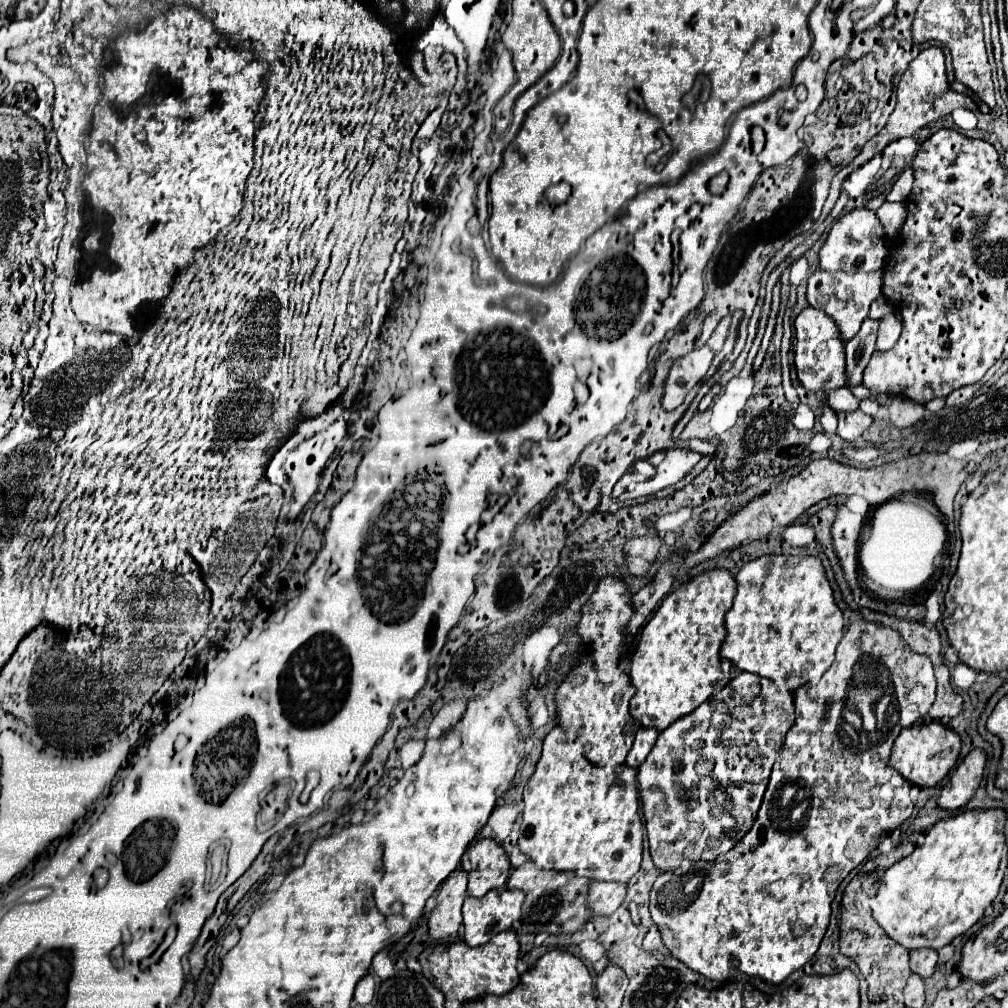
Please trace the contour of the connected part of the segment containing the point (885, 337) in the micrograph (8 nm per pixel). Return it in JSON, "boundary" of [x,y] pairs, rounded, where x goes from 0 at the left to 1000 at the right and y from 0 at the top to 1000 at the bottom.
{"boundary":[[[884,310],[872,317],[872,331],[870,331],[870,347],[886,345],[894,331],[894,317],[890,310]]]}

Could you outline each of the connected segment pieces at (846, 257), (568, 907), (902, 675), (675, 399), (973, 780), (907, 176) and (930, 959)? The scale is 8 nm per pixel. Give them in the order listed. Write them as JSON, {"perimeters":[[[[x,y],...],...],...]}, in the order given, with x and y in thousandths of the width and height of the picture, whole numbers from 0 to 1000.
{"perimeters":[[[[848,206],[842,212],[838,212],[836,216],[832,216],[828,220],[828,224],[822,228],[820,238],[813,250],[814,256],[814,268],[820,270],[866,270],[866,268],[874,268],[880,260],[882,248],[878,246],[878,228],[876,222],[872,220],[872,216],[868,214],[868,210],[860,208],[860,206]]],[[[523,853],[519,859],[511,861],[503,873],[503,881],[519,883],[523,887],[519,897],[519,909],[517,915],[525,921],[525,925],[533,927],[537,925],[537,919],[545,927],[568,927],[576,923],[588,909],[584,901],[584,871],[570,869],[566,865],[551,865],[551,863],[539,863],[529,857],[529,853]]],[[[850,615],[840,623],[838,631],[834,633],[834,637],[830,641],[830,653],[828,653],[826,661],[814,671],[811,681],[807,679],[803,685],[799,685],[799,681],[797,681],[793,687],[797,687],[797,694],[791,696],[791,706],[789,706],[791,714],[789,714],[787,722],[781,726],[779,738],[773,744],[773,752],[767,758],[765,774],[763,774],[761,786],[757,790],[757,798],[751,806],[751,813],[745,819],[745,823],[721,847],[715,847],[705,855],[699,855],[699,853],[688,855],[686,861],[680,865],[676,865],[676,863],[658,865],[650,873],[648,883],[646,883],[646,899],[644,901],[646,901],[646,909],[648,909],[650,917],[654,919],[656,927],[658,927],[658,937],[662,937],[666,946],[670,946],[670,950],[678,952],[678,956],[682,956],[686,962],[689,962],[709,974],[717,974],[717,972],[721,972],[721,966],[733,962],[743,968],[755,968],[761,974],[773,976],[785,964],[789,964],[799,954],[803,954],[805,948],[811,944],[813,935],[816,933],[818,923],[822,919],[824,895],[828,891],[828,883],[834,877],[834,873],[850,857],[854,857],[870,841],[870,837],[878,829],[882,829],[888,821],[892,821],[906,806],[906,796],[902,794],[904,778],[888,764],[882,764],[882,750],[884,750],[886,736],[892,730],[894,722],[906,720],[912,712],[916,712],[920,708],[920,704],[928,696],[928,671],[926,671],[924,655],[916,649],[906,647],[904,641],[900,641],[900,637],[896,637],[894,629],[888,627],[886,623],[866,619],[860,615]]],[[[697,343],[697,345],[689,345],[688,349],[672,355],[664,367],[664,373],[660,377],[658,383],[658,395],[656,395],[656,403],[658,407],[666,409],[672,403],[678,401],[682,389],[699,373],[699,369],[703,367],[703,361],[707,357],[707,349]]],[[[971,742],[963,744],[959,748],[959,752],[949,760],[943,774],[938,778],[938,782],[932,790],[932,800],[939,802],[939,804],[957,800],[963,794],[963,790],[969,786],[969,782],[975,774],[977,756],[979,756],[977,744],[971,744]]],[[[898,167],[898,169],[892,173],[890,181],[886,183],[886,188],[884,188],[884,192],[880,194],[880,198],[884,198],[884,200],[898,198],[898,196],[902,194],[902,190],[904,190],[904,183],[906,183],[906,167]]],[[[916,940],[916,942],[906,942],[904,944],[904,962],[912,966],[914,970],[922,970],[928,964],[930,958],[930,942]]]]}

